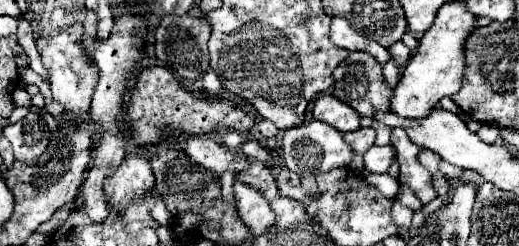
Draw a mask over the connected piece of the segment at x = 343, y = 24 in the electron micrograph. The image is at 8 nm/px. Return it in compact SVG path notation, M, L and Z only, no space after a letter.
M334 16L332 18L332 24L330 24L330 40L336 44L336 46L342 46L346 50L362 50L362 52L370 52L380 64L384 64L390 54L384 46L378 46L374 40L366 38L364 34L358 34L350 24L348 20L340 18L340 16Z

